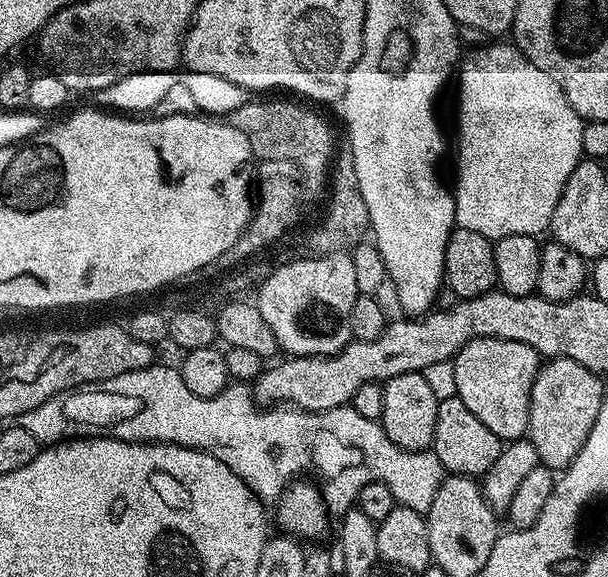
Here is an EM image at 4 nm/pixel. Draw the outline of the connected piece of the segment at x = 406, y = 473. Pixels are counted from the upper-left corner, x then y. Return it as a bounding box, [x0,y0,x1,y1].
[19,362,446,514]

